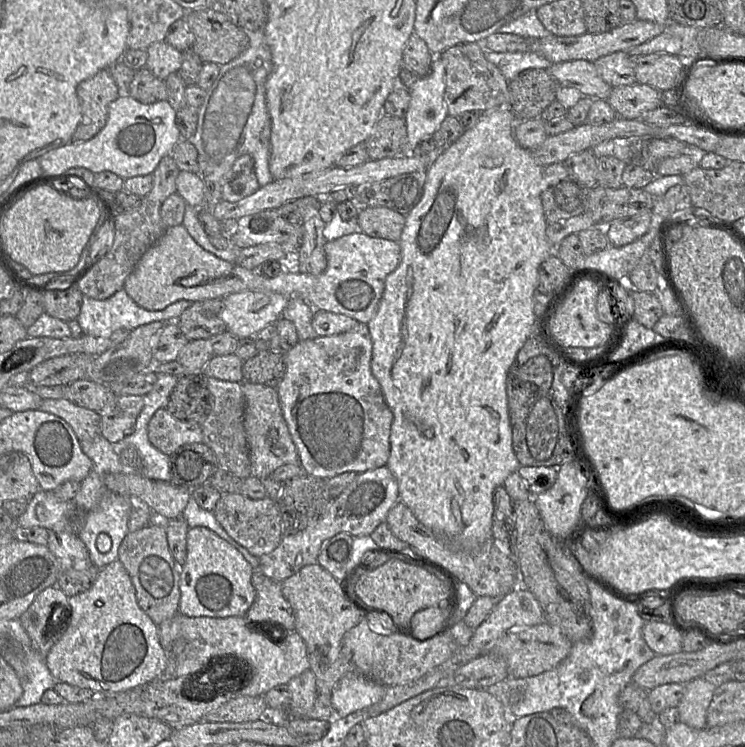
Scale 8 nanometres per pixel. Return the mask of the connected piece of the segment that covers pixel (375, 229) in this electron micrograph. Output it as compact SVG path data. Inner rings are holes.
M361 207L357 229L375 238L398 242L406 223L406 216L386 207Z

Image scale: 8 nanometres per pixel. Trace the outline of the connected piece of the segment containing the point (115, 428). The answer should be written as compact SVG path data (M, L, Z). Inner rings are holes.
M115 395L100 411L101 435L115 446L122 444L144 406L143 395Z

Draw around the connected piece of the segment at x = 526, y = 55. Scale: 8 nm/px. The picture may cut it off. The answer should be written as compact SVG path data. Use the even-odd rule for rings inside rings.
M485 52L485 58L493 63L508 80L514 79L527 69L548 69L552 63L531 52Z

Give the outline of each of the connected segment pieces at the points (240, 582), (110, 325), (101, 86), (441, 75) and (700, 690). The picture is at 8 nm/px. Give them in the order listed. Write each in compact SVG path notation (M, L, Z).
M193 527L187 533L187 556L180 569L179 613L189 617L245 617L255 599L252 585L254 569L233 546L206 527Z
M124 288L116 291L106 299L94 299L90 296L83 295L81 311L77 321L81 326L83 333L93 336L109 335L117 329L133 330L143 324L152 321L173 322L177 321L181 313L191 305L193 301L179 299L163 309L150 310L137 304L125 291Z
M109 69L81 81L77 86L81 121L71 142L84 142L95 137L106 124L109 105L121 93Z
M436 57L428 75L420 79L409 90L410 103L404 118L407 138L400 155L411 155L422 139L433 136L448 116L444 102L445 67Z
M698 677L684 686L684 695L677 709L679 721L695 729L706 727L707 709L716 686Z

